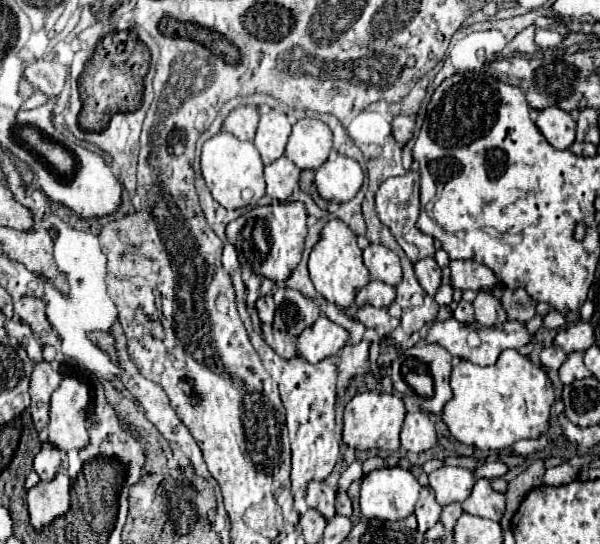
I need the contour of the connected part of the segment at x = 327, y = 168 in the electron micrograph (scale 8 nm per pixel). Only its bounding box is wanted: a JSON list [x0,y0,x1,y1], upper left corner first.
[315,151,365,203]

